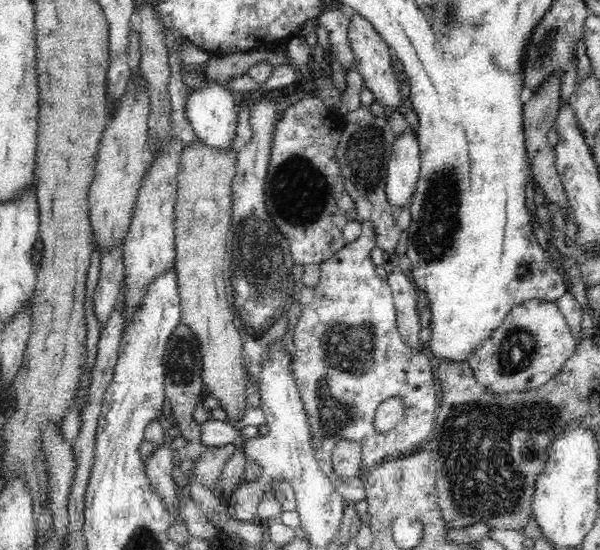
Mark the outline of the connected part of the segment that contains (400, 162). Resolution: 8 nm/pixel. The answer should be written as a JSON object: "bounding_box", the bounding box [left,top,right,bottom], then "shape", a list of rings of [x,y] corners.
{"bounding_box":[386,131,421,209],"shape":[[[412,131],[397,136],[388,160],[386,195],[392,209],[409,207],[421,168],[419,139]]]}

